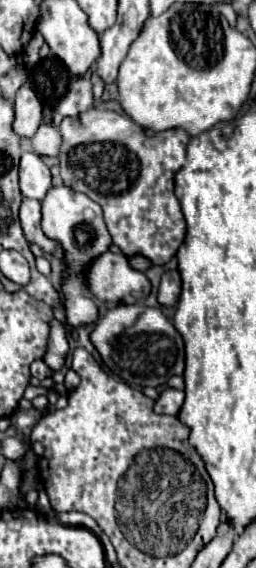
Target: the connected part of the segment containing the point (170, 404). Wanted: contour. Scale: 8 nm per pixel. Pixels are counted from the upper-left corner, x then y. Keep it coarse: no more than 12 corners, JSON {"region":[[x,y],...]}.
{"region":[[165,388],[155,402],[157,414],[179,412],[185,392]]}

